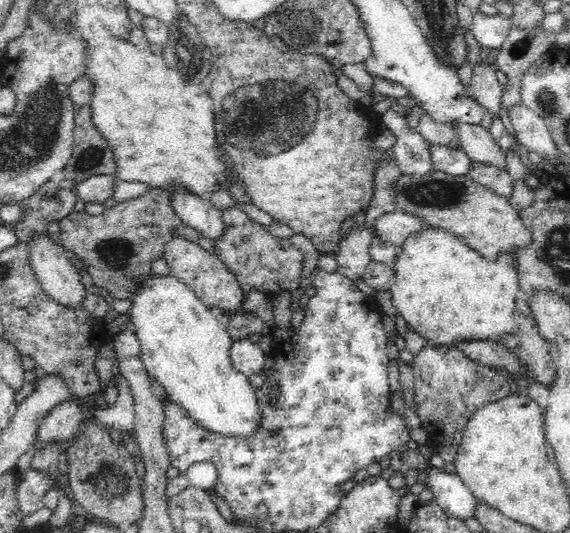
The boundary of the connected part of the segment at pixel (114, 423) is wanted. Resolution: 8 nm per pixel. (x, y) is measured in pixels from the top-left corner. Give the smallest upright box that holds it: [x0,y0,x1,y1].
[92,375,135,432]

